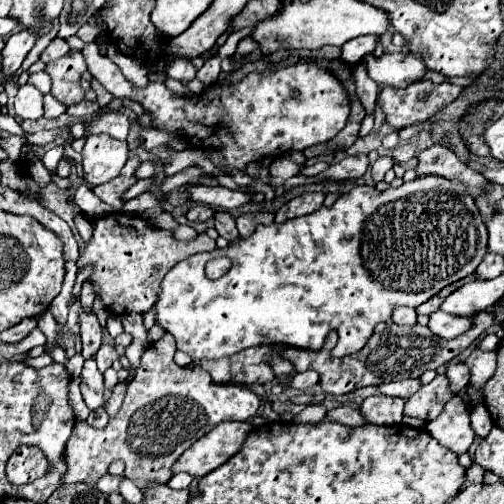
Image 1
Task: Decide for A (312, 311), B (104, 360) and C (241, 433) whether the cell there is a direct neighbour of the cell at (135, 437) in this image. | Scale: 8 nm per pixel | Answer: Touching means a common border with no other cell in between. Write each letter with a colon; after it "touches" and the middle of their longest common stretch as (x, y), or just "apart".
A: touches (174, 339)
B: apart
C: touches (205, 436)

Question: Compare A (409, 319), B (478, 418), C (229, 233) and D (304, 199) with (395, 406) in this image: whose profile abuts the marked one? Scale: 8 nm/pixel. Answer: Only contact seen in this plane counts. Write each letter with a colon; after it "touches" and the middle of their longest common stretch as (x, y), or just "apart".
A: apart
B: apart
C: apart
D: apart

